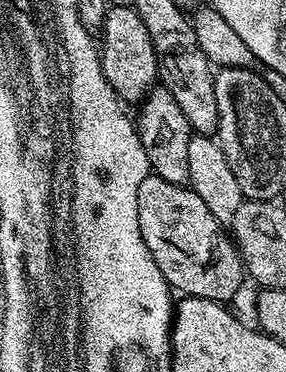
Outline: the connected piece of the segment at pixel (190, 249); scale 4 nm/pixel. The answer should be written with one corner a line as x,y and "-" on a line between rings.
156,175
145,177
143,183
139,183
137,202
139,231
143,235
143,243
147,243
147,251
151,251
170,290
177,292
178,289
178,294
186,297
229,303
229,300
240,291
241,284
246,284
247,274
232,236
227,232
226,226
220,225
215,215
207,211
207,203
203,203
203,199
199,199
199,195
195,195
195,191
188,185
167,183
167,179

